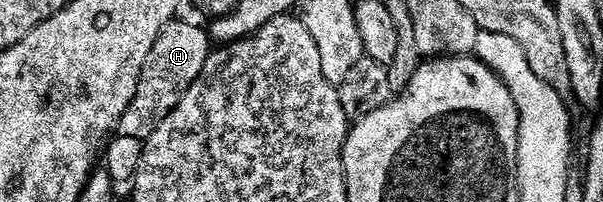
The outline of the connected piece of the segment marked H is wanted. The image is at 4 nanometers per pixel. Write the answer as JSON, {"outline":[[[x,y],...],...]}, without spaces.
{"outline":[[[170,22],[162,30],[160,37],[156,37],[156,45],[152,45],[152,53],[148,53],[148,61],[142,70],[136,97],[132,97],[128,113],[124,113],[124,117],[118,122],[117,134],[146,140],[149,135],[156,133],[164,117],[168,117],[168,113],[176,109],[186,90],[200,77],[212,50],[212,40],[205,26],[178,22]]]}

